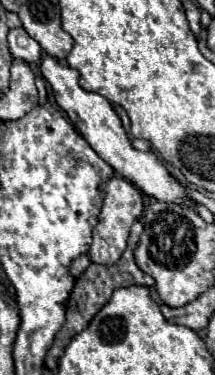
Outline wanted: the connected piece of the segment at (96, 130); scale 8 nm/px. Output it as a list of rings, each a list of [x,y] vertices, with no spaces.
[[[44,57],[42,59],[42,77],[50,83],[58,107],[70,117],[70,121],[74,123],[78,133],[90,143],[90,147],[108,165],[114,167],[114,171],[118,175],[122,175],[124,179],[132,181],[146,197],[154,197],[154,199],[164,201],[164,203],[184,205],[188,209],[196,209],[198,207],[198,203],[186,195],[186,187],[178,179],[172,177],[172,173],[156,157],[154,151],[136,151],[132,147],[132,143],[130,143],[130,139],[128,139],[128,135],[126,135],[126,131],[122,127],[122,121],[120,121],[118,113],[114,111],[110,101],[106,97],[102,97],[102,95],[100,95],[100,119],[96,119],[96,115],[98,115],[98,95],[92,93],[92,91],[84,91],[80,87],[76,69],[62,67],[54,57]]]

